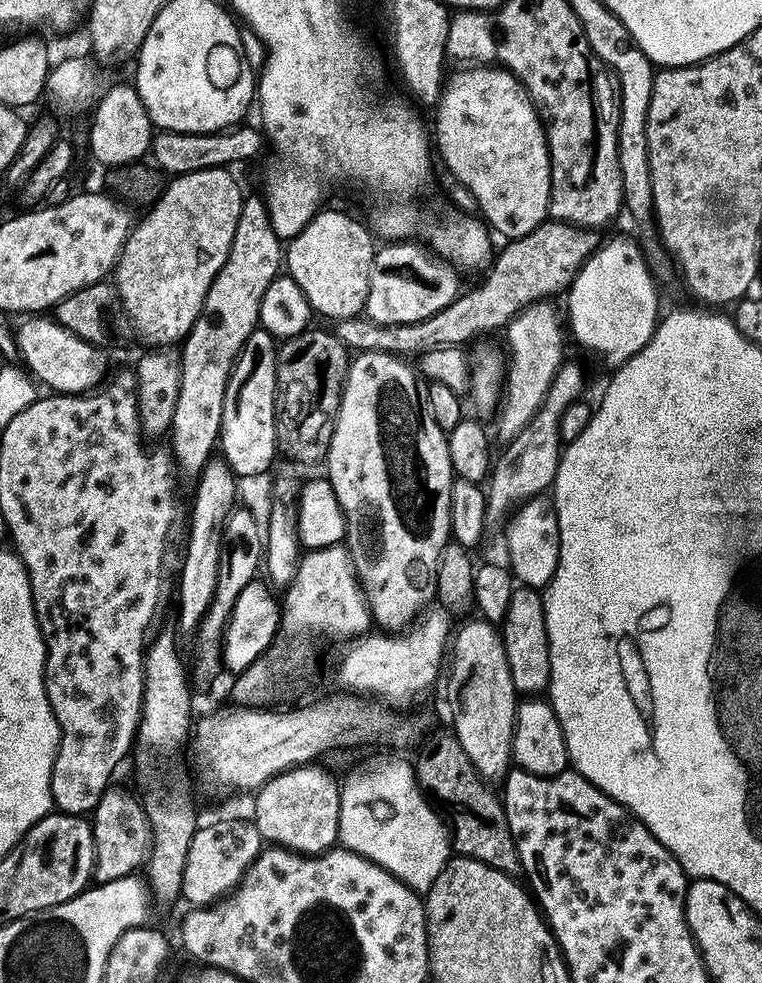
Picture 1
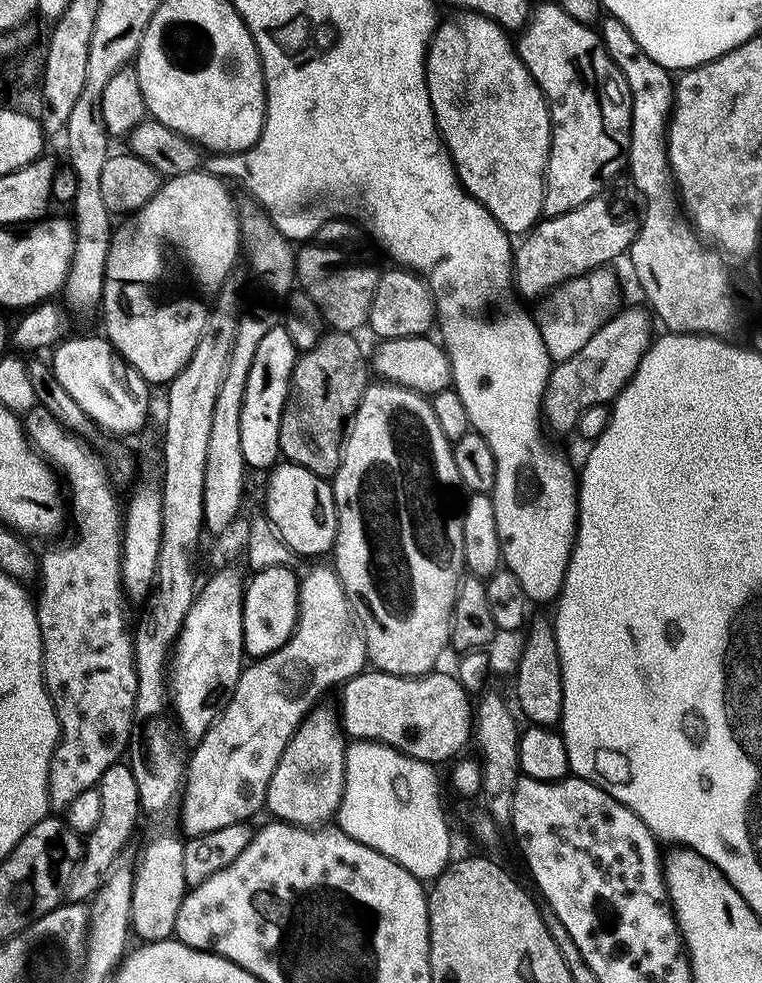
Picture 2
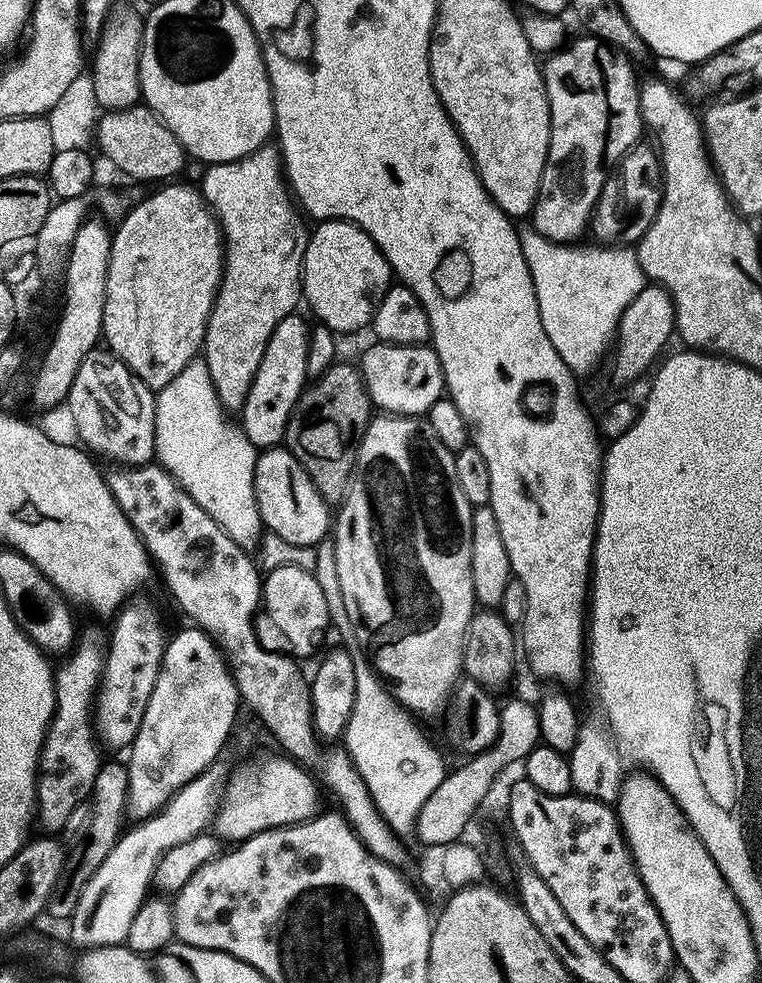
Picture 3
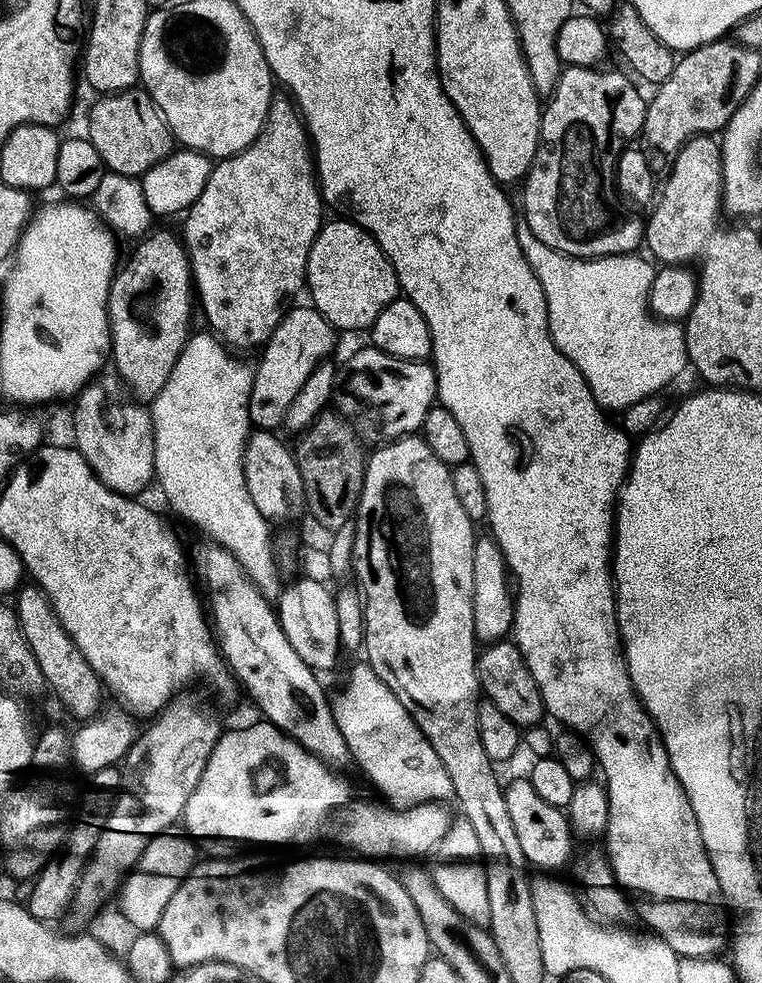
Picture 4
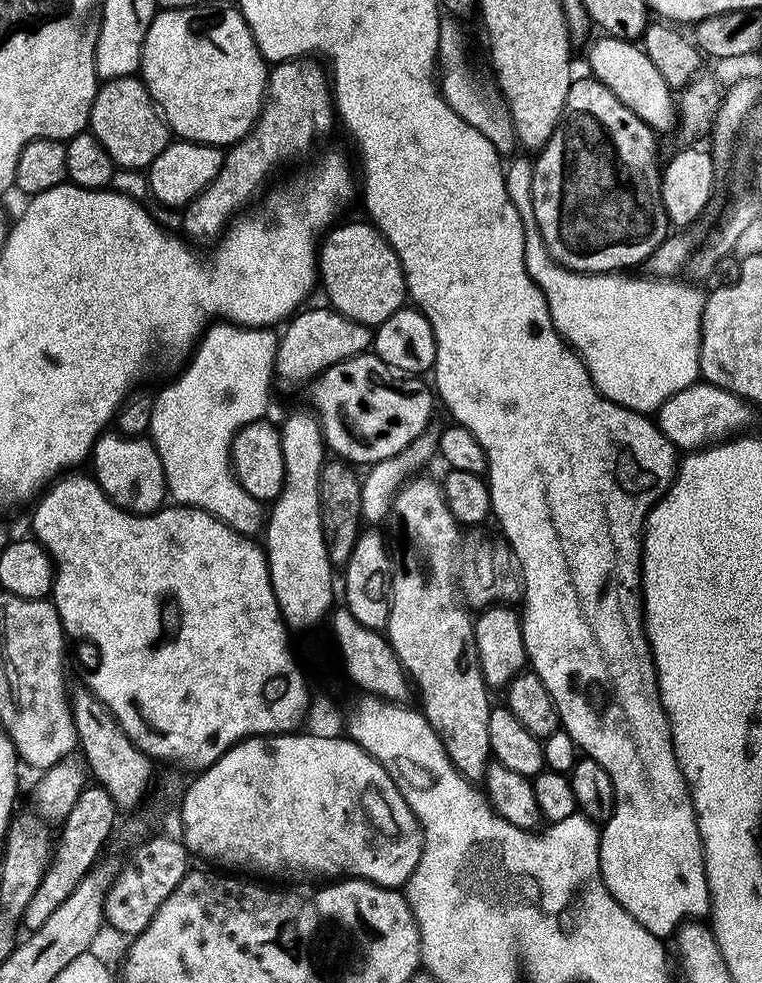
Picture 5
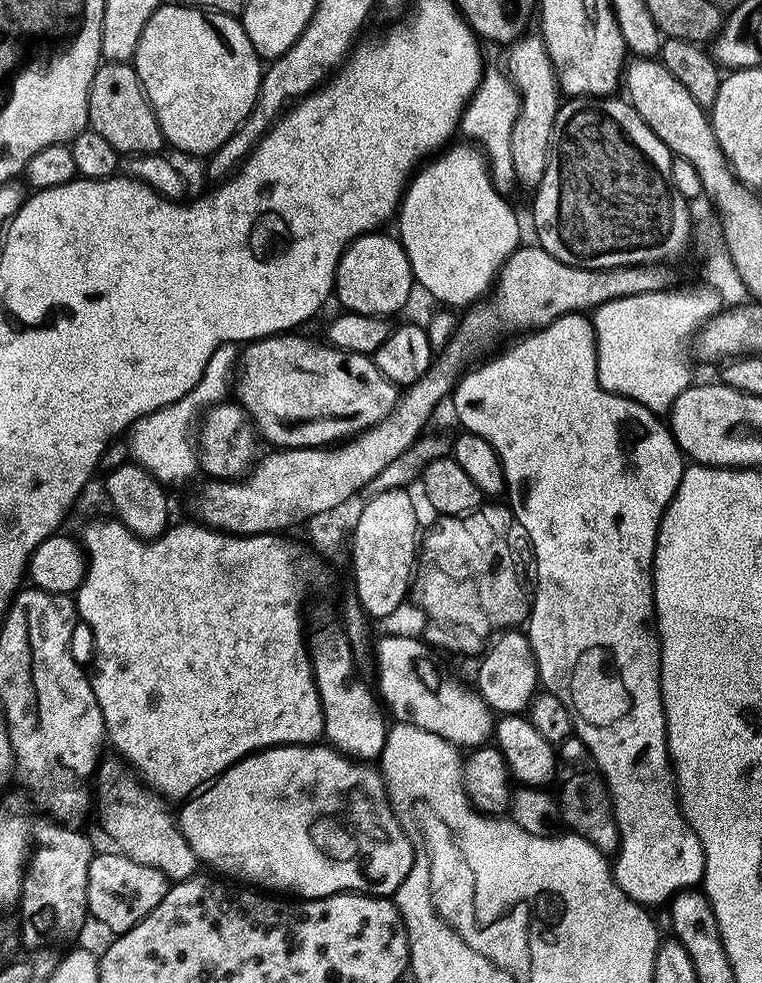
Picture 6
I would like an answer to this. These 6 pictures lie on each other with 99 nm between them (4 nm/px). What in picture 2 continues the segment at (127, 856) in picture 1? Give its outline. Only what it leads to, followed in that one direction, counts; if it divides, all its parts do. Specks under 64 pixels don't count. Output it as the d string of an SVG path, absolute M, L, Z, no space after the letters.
M117 762L102 774L98 785L100 792L100 817L96 820L96 829L92 832L92 849L83 853L76 875L66 885L66 896L72 902L88 902L99 891L101 884L113 871L112 859L124 848L128 835L136 828L136 818L142 809L138 798L138 784L134 782L131 763Z

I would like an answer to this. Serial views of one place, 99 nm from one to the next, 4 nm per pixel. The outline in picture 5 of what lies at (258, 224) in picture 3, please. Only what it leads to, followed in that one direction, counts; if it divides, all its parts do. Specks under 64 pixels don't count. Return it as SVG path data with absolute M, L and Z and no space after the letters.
M301 58L281 60L271 65L268 85L264 88L264 101L255 126L225 151L217 176L183 209L185 237L193 241L215 241L233 217L243 213L253 203L251 200L265 191L264 183L268 175L279 164L306 155L315 146L316 135L326 131L332 120L334 124L330 80L325 69L320 69L315 63L319 64L315 59Z

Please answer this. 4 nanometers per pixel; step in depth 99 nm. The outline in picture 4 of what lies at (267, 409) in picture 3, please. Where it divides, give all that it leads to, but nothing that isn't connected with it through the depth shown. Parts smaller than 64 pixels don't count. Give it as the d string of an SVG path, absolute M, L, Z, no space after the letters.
M289 307L285 311L280 325L273 330L272 337L266 341L259 353L260 365L255 365L254 368L249 414L251 423L257 429L276 430L284 424L284 416L290 410L294 398L298 398L298 390L302 390L306 378L310 378L317 364L331 357L328 355L336 344L336 337L337 330L314 307Z

